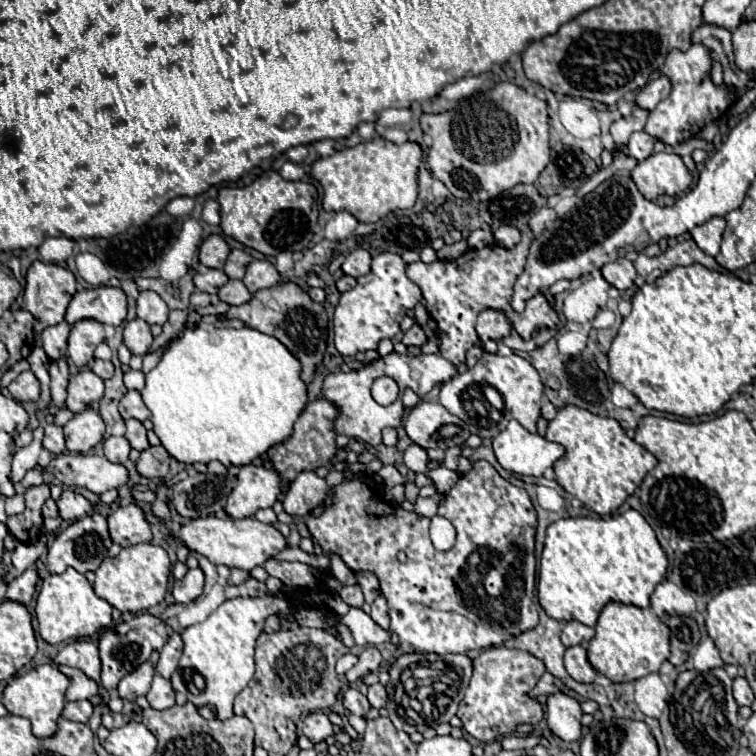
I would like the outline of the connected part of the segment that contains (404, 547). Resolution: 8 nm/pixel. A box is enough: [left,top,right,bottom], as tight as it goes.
[304,461,538,655]

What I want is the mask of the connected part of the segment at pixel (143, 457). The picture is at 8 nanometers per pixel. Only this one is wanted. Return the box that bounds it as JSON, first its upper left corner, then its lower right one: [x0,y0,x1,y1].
[136,445,170,479]

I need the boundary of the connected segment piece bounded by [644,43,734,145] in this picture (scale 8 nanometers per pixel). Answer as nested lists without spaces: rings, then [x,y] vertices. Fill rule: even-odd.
[[[696,43],[688,51],[672,51],[666,57],[662,73],[666,77],[672,77],[672,93],[656,105],[656,109],[650,113],[644,131],[668,145],[678,145],[690,137],[694,137],[706,123],[722,117],[728,107],[734,101],[734,95],[726,91],[724,85],[716,87],[710,81],[710,67],[712,67],[712,57],[710,49]]]

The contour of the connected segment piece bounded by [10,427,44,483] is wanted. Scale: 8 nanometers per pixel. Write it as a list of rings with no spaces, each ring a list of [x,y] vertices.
[[[38,427],[34,431],[34,441],[28,447],[16,451],[14,461],[12,461],[12,471],[10,471],[12,483],[20,483],[22,477],[26,475],[26,471],[34,469],[34,465],[38,463],[38,455],[42,451],[42,437],[44,437],[44,431],[42,431],[42,427]]]

